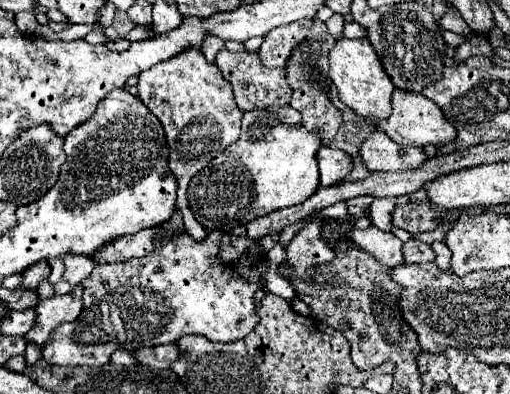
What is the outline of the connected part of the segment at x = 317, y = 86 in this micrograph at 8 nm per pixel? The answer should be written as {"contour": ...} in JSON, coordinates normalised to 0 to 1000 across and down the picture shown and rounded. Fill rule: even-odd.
{"contour":[[[586,119],[571,135],[563,155],[567,175],[567,216],[575,221],[575,246],[571,246],[571,272],[590,287],[590,317],[610,332],[629,343],[629,363],[641,368],[653,358],[665,317],[669,317],[669,282],[649,261],[649,251],[637,241],[633,221],[645,221],[645,206],[637,201],[633,175],[622,165],[622,135],[610,124],[606,135],[594,135]]]}

